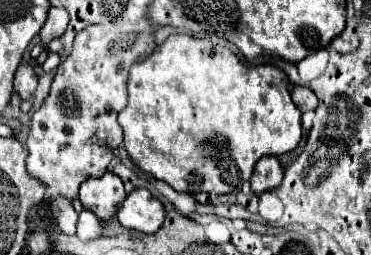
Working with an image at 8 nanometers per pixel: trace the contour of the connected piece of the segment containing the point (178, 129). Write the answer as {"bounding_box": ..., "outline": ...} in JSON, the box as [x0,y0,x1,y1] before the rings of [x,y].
{"bounding_box":[119,34,301,194],"outline":[[[171,34],[149,56],[135,62],[127,92],[127,106],[119,112],[127,154],[145,174],[167,182],[177,192],[231,194],[251,178],[259,158],[291,152],[301,140],[301,112],[291,100],[285,72],[269,64],[245,66],[229,48],[189,34]]]}

